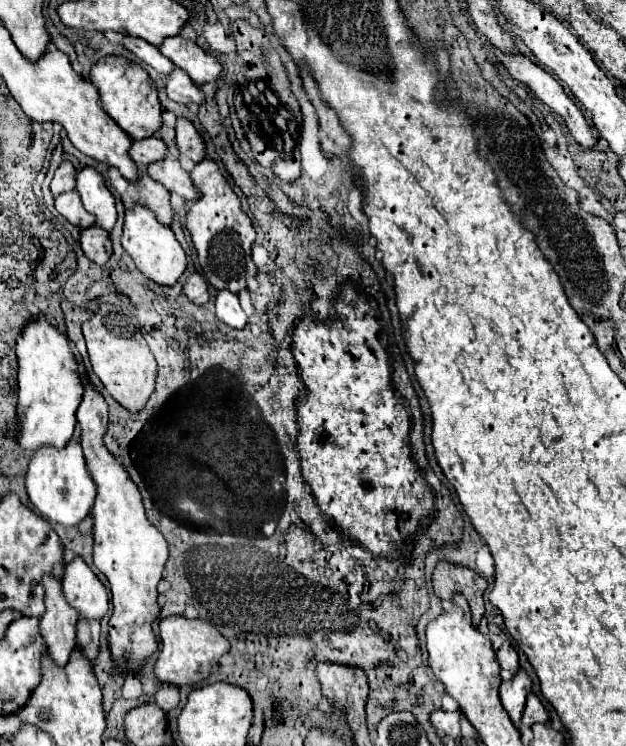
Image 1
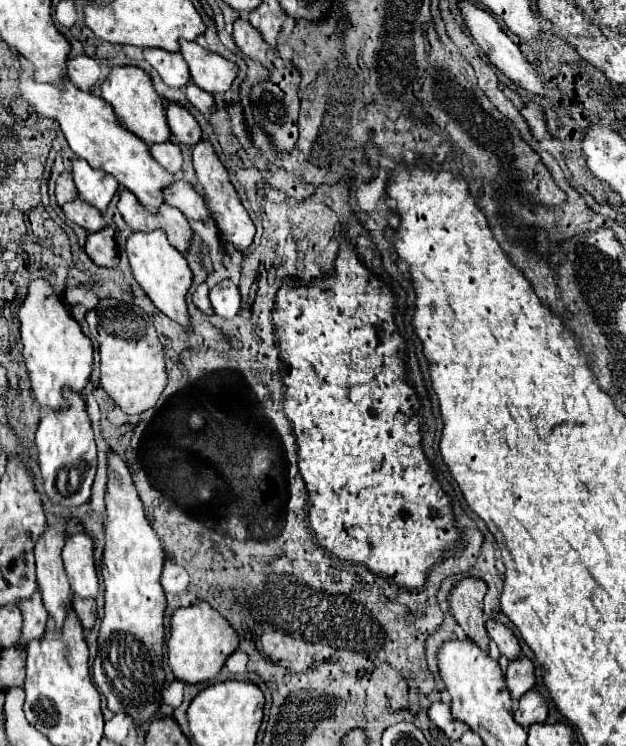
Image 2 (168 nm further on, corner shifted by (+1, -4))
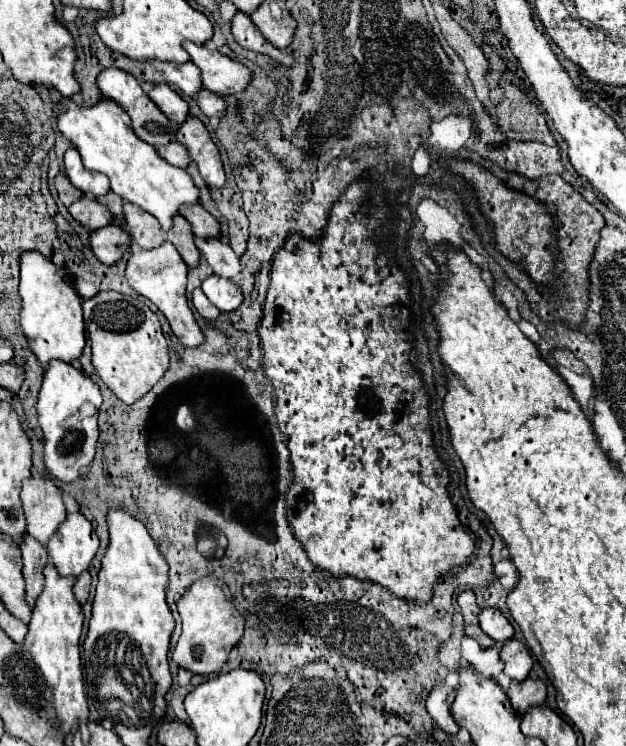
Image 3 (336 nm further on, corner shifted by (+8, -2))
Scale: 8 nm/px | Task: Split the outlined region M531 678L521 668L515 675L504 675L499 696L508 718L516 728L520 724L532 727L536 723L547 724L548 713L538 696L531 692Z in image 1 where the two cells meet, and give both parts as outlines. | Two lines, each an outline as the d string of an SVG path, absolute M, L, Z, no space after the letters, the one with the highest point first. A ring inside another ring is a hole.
M521 668L515 675L504 675L500 684L501 703L516 728L520 727L527 696L531 693L532 687L530 676Z
M531 692L528 694L521 724L526 727L532 727L536 723L547 724L549 720L548 713L544 707L535 693Z

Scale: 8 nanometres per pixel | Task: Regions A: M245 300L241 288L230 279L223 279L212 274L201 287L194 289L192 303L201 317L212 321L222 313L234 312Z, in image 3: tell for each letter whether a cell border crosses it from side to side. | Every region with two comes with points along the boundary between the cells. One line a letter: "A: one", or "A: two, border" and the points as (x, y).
A: two, border (201, 287), (203, 294), (220, 310)

